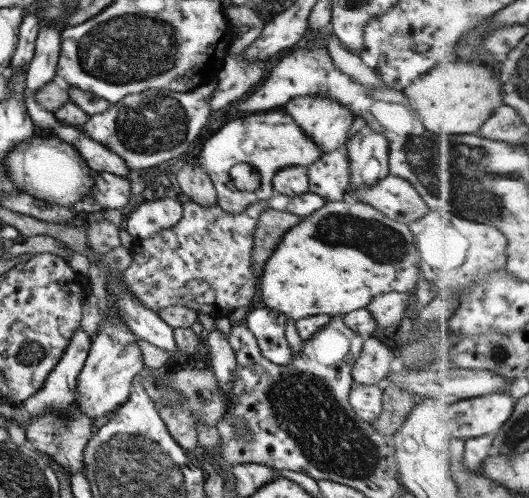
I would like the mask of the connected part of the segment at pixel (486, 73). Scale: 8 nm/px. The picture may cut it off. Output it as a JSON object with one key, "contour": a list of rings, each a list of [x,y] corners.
{"contour":[[[475,61],[437,63],[401,92],[430,134],[473,134],[505,104],[505,92],[497,76],[496,69]]]}

